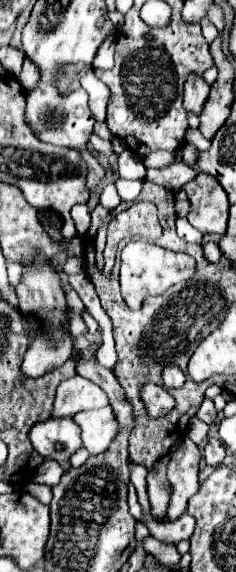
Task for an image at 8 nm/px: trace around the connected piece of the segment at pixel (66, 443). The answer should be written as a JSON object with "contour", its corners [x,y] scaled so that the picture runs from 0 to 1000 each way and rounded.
{"contour":[[[216,729],[165,736],[123,753],[123,767],[174,799],[233,806],[284,806],[352,781],[343,750],[309,729]]]}

